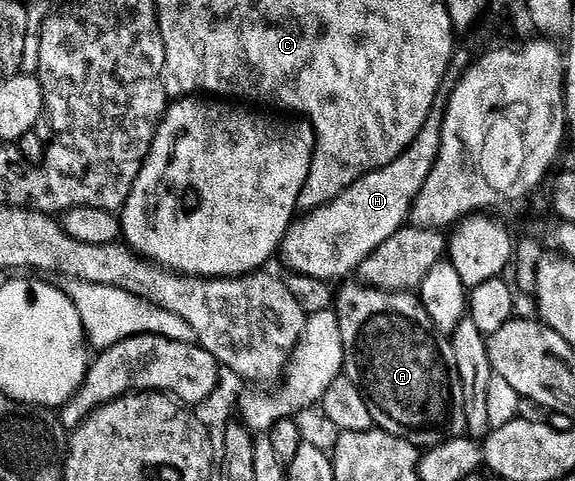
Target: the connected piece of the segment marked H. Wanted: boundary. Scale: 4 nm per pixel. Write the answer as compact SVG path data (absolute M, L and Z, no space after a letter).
M424 137L416 138L408 150L387 166L361 176L334 200L306 211L302 220L294 219L279 245L279 260L281 256L282 262L290 268L288 271L333 282L336 276L354 273L370 253L391 238L391 234L406 227L413 202L424 186L421 183L421 148L426 150L429 143Z

